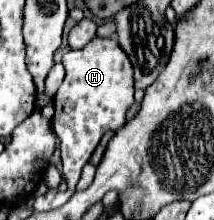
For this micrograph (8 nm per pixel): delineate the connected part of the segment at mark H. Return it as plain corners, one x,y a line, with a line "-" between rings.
94,37
84,49
68,51
62,57
66,77
54,97
56,113
52,117
52,129
60,139
62,149
62,173
68,181
68,191
58,193
60,203
66,203
74,193
74,185
80,179
82,167
90,161
96,145
106,131
116,131
126,123
126,113
134,103
134,77
132,65
114,37

